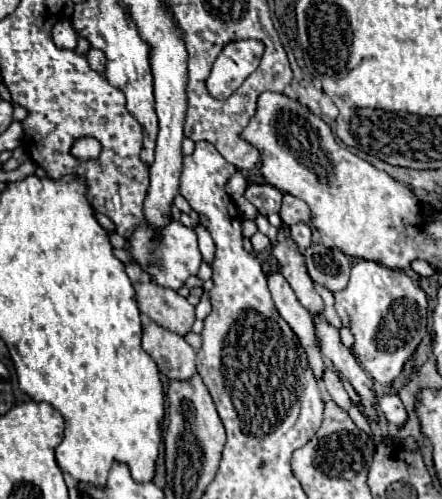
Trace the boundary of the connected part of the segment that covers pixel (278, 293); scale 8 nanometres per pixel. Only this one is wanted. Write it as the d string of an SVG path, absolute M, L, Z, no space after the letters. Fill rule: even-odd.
M281 273L269 275L267 281L269 281L269 291L273 295L273 301L275 301L275 307L277 307L279 315L287 321L287 325L297 335L301 347L307 353L309 367L311 367L313 375L317 377L317 381L321 383L325 363L323 363L323 355L321 355L321 349L319 349L313 317L309 315L309 311L303 305L299 305L299 301L295 299L293 289L289 287L289 283L283 279Z

